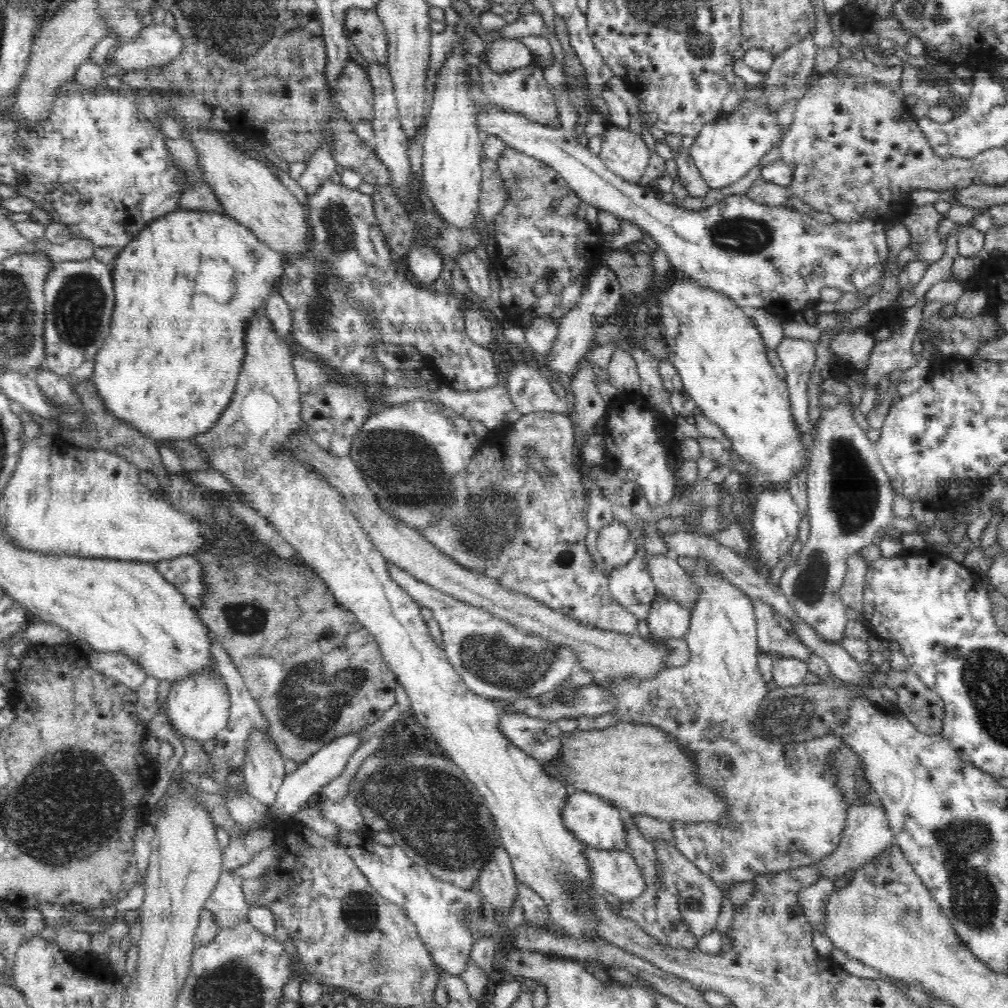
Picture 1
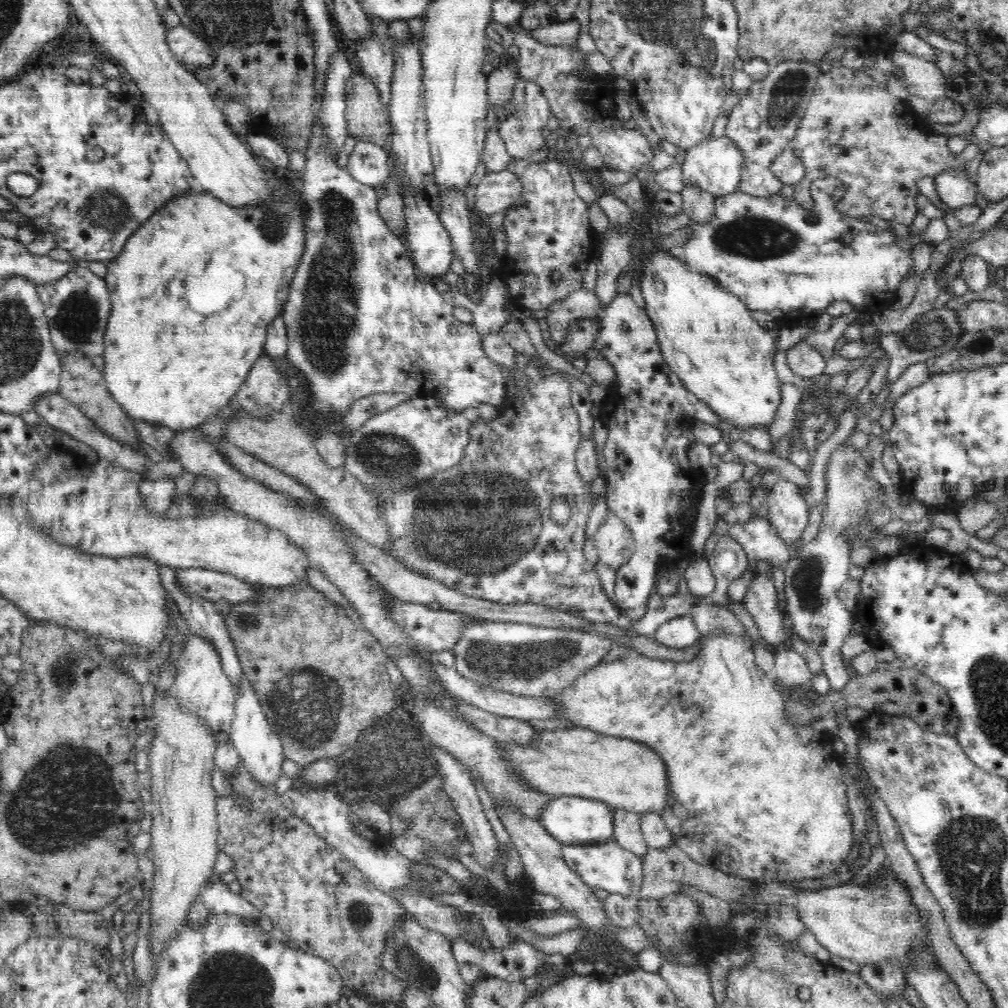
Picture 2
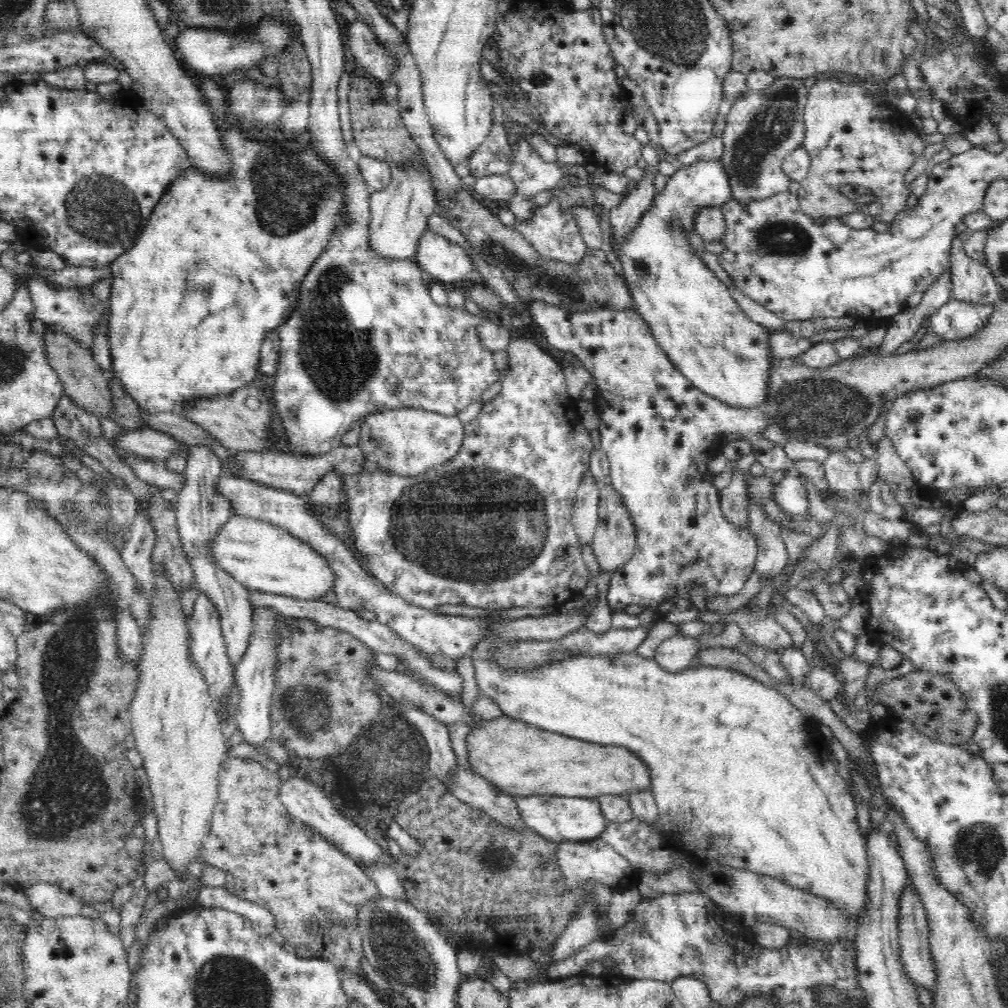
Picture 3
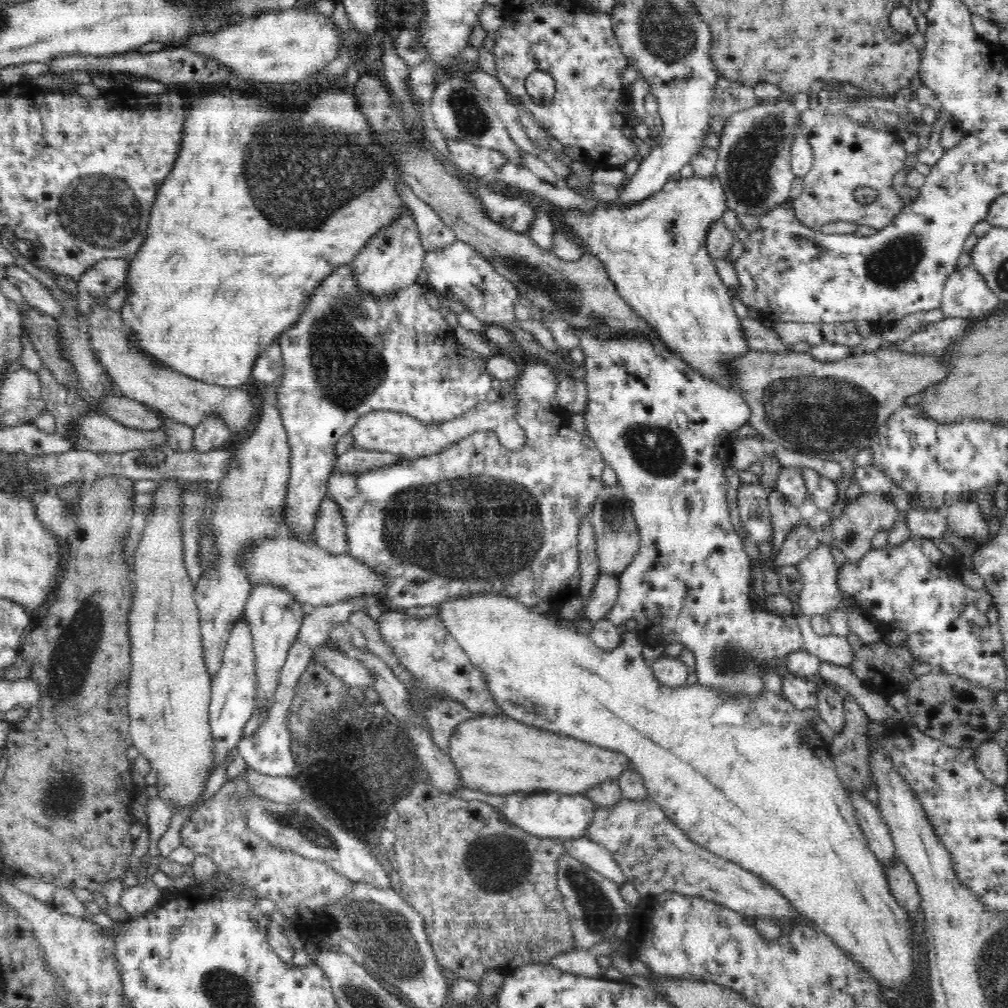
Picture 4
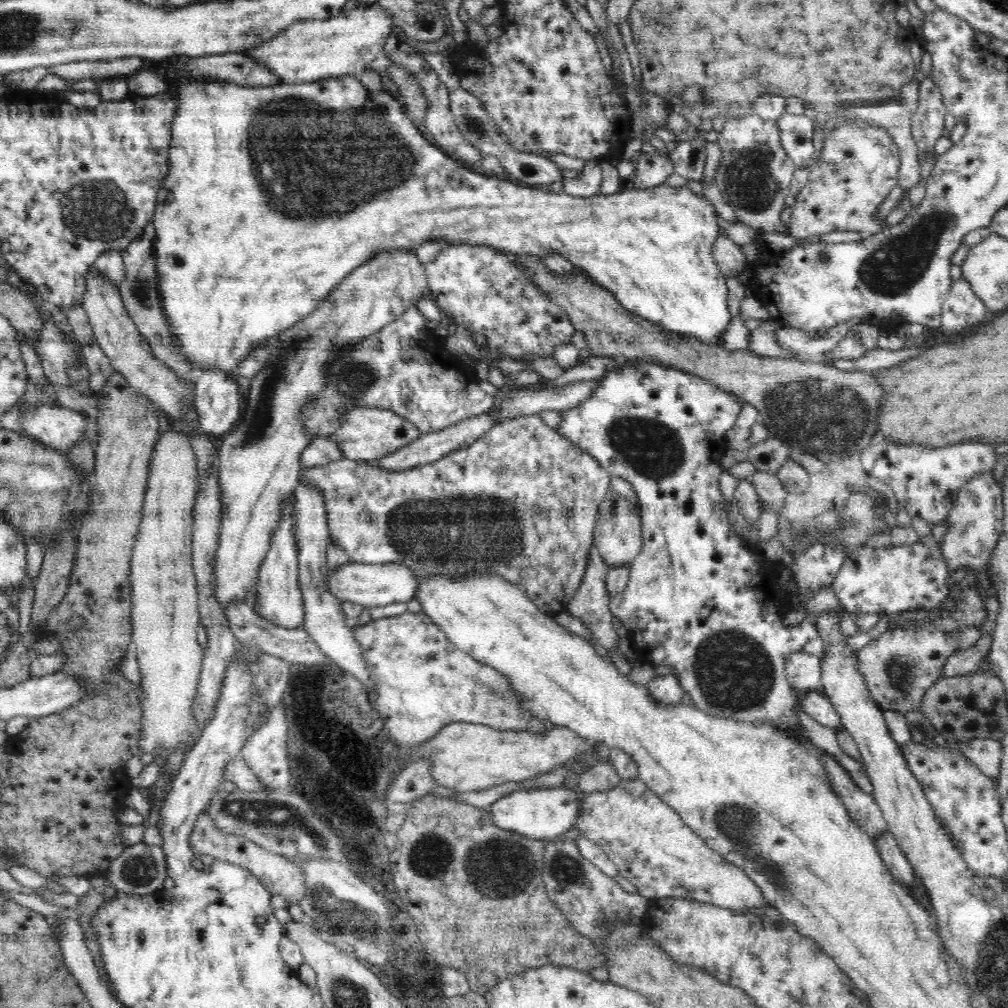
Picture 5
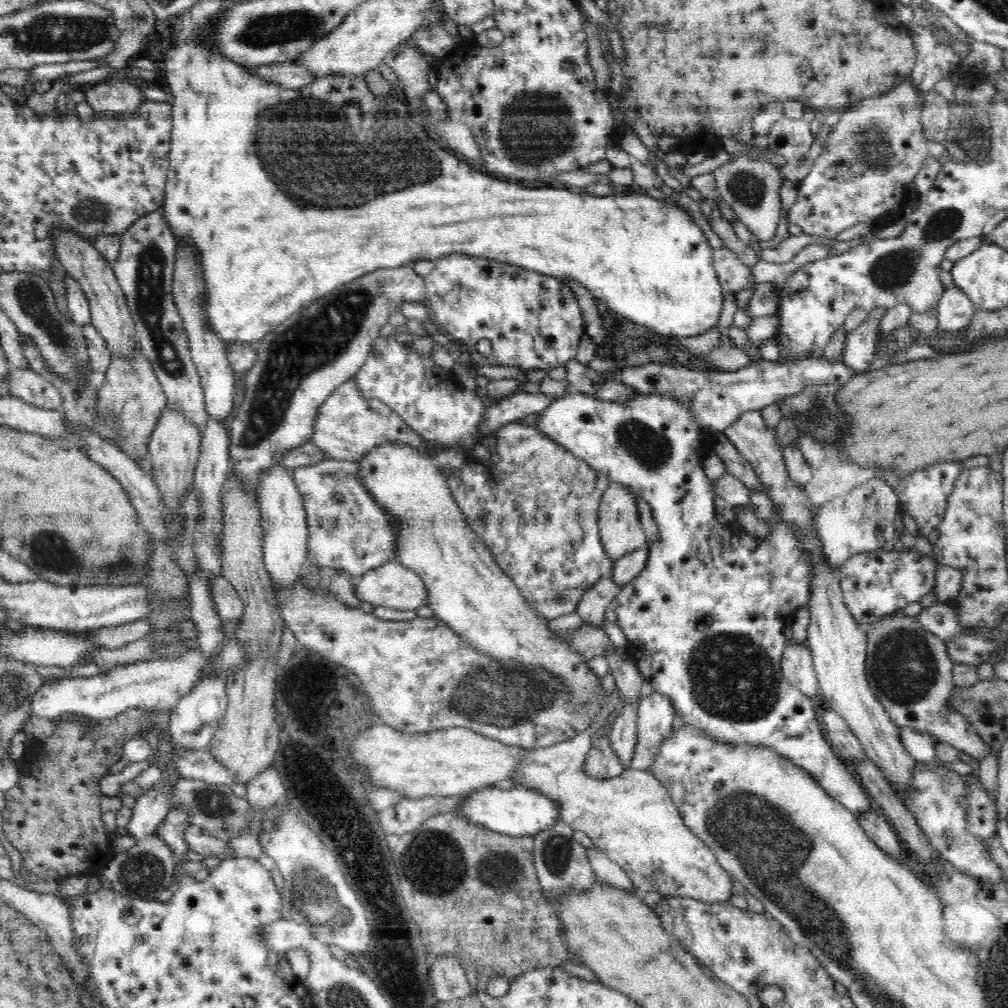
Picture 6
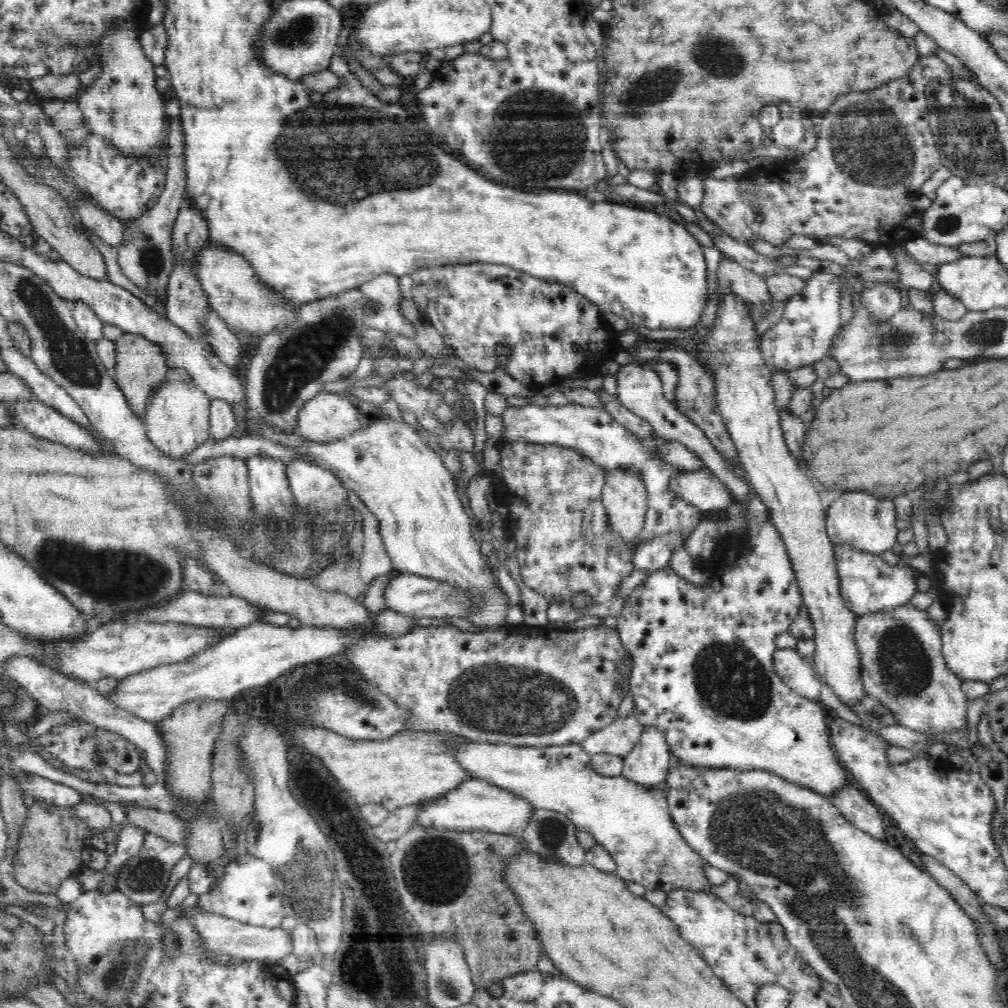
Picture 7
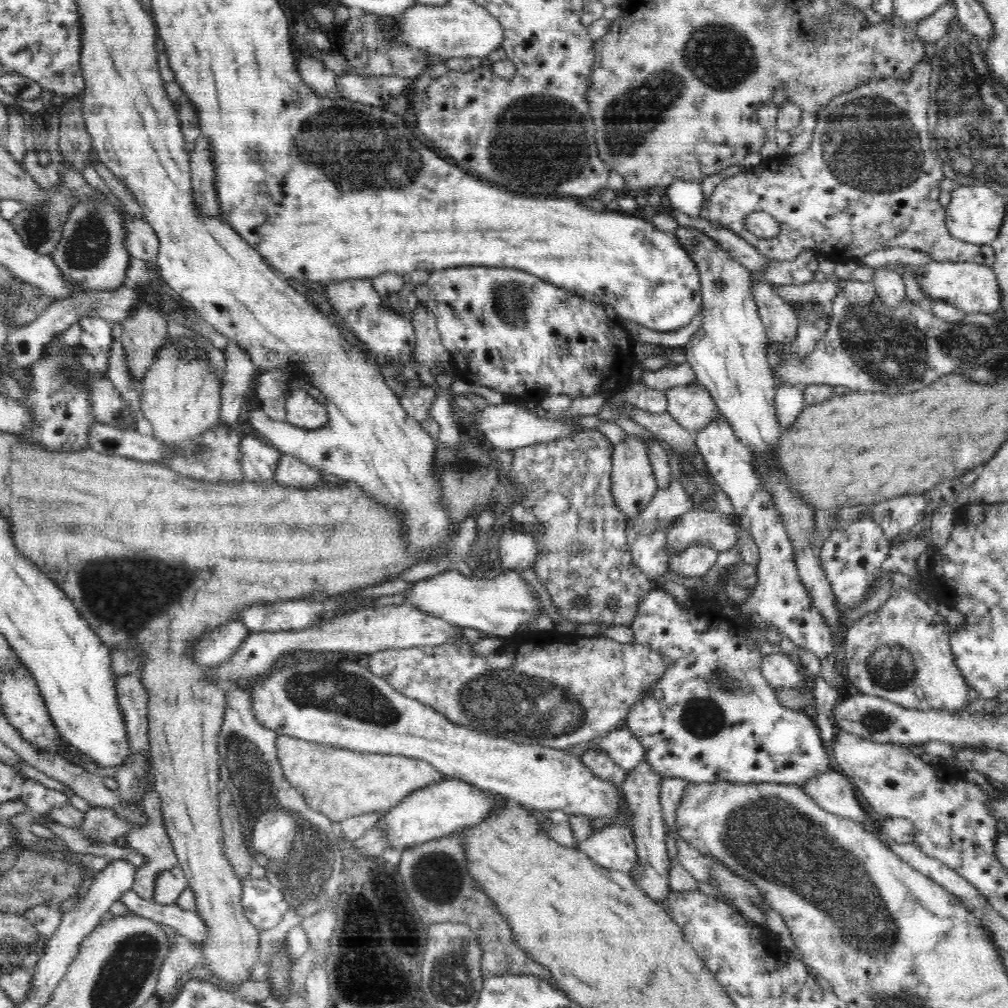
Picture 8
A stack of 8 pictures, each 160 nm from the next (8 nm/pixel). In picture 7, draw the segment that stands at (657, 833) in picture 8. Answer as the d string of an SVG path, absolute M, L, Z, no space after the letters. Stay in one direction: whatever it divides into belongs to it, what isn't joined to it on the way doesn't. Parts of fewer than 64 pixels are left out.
M644 727L638 744L623 758L622 776L646 787L665 782L670 768L669 745L664 731L658 727Z

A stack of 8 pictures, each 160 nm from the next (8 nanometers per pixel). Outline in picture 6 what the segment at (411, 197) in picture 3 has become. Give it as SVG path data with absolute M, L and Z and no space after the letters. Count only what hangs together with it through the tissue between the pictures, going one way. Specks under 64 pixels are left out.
M400 266L396 269L386 269L386 270L376 270L372 274L364 274L364 277L358 277L355 281L343 284L339 286L338 289L334 289L331 293L326 294L326 296L320 297L311 303L310 306L304 308L300 313L292 314L287 321L279 324L274 330L270 331L264 338L259 341L251 343L252 348L256 351L256 362L254 366L247 371L246 375L246 392L242 400L242 406L238 410L238 414L233 417L232 423L228 424L230 426L229 430L229 453L230 453L230 464L231 472L235 474L235 480L251 490L256 494L258 486L260 486L260 476L264 472L268 472L270 468L274 466L282 465L282 458L288 450L304 444L304 442L309 442L314 434L314 420L316 420L316 415L319 414L319 409L324 405L324 402L328 398L338 395L339 386L350 379L361 369L361 366L366 362L367 356L370 354L372 343L379 337L380 330L384 324L388 324L388 318L390 314L398 311L404 302L411 302L418 304L426 304L426 289L425 289L425 280L420 277L410 266Z

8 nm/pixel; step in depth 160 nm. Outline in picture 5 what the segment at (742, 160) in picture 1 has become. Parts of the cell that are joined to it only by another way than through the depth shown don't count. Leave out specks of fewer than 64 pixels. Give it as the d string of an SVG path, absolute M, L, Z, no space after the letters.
M344 75L343 77L330 77L327 79L318 79L314 82L300 83L300 84L288 84L280 83L272 86L238 86L237 84L230 85L228 82L223 80L193 80L190 76L183 76L184 80L181 80L181 85L178 89L178 101L176 108L176 116L174 116L174 122L171 129L171 146L169 151L169 174L163 180L161 188L157 197L156 210L152 219L152 224L155 226L155 243L154 243L154 254L156 257L156 275L157 289L160 293L160 304L164 311L167 323L175 336L175 345L177 345L177 352L182 356L185 356L189 360L196 371L198 370L214 370L217 368L222 372L234 375L237 377L237 369L240 366L240 362L252 352L252 349L256 349L264 345L267 339L275 337L276 334L280 334L282 330L286 330L291 326L294 326L296 322L300 322L303 318L306 318L308 314L312 314L320 302L322 302L336 287L339 286L340 282L343 281L344 277L348 277L348 274L352 270L356 270L358 266L364 266L364 262L368 262L370 258L376 258L375 256L383 250L400 250L400 249L414 249L420 246L424 241L431 241L436 239L442 239L448 244L458 243L476 243L476 245L482 245L486 247L492 247L496 252L500 252L504 255L513 256L516 259L516 255L534 255L541 260L545 260L546 255L550 253L560 253L564 255L570 263L575 267L578 272L584 273L587 277L590 277L592 281L596 281L598 285L608 289L616 300L620 302L625 309L630 310L638 317L645 318L650 322L656 323L657 325L663 326L666 330L670 330L673 333L680 333L682 336L688 336L706 343L709 345L722 345L722 336L724 336L724 330L728 328L728 324L732 320L730 312L728 311L728 289L726 288L726 277L718 269L712 252L712 247L718 234L720 234L720 228L718 227L718 215L714 206L708 201L705 196L698 196L694 194L692 190L689 190L687 186L683 188L671 188L670 186L660 185L650 189L632 189L619 191L617 194L610 195L595 195L589 198L572 197L564 193L563 191L559 194L549 191L545 187L532 187L530 185L519 184L514 181L499 180L497 177L489 177L486 175L479 174L478 170L470 168L450 159L440 148L433 144L429 137L425 134L422 126L418 125L407 113L405 107L400 104L400 101L394 99L389 93L385 91L373 91L374 102L370 100L368 96L368 89L359 81L357 76Z

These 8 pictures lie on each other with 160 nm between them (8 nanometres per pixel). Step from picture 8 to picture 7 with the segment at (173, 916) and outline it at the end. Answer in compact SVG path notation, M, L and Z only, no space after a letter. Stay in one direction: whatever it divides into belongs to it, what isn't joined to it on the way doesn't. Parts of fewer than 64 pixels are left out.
M190 909L190 921L194 929L200 933L205 948L214 953L227 954L238 960L250 959L276 963L293 952L292 937L281 927L251 925L197 909Z

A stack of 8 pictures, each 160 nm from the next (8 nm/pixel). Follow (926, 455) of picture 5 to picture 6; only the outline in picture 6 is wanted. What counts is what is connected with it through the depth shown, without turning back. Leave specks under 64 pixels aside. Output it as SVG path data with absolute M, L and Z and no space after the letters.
M940 462L936 466L928 466L924 470L912 472L910 476L900 478L894 470L878 470L876 478L884 480L896 493L901 504L902 513L912 516L919 526L919 535L928 537L934 528L938 528L944 518L948 498L952 494L957 478L963 472L962 462Z

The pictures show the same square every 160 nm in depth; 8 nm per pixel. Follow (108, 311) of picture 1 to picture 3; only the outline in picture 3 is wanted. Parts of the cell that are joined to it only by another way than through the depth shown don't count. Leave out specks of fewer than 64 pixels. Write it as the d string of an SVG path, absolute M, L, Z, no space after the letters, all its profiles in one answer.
M30 280L28 291L34 305L34 316L38 318L41 328L54 326L71 336L79 345L90 349L94 344L94 330L100 322L104 310L107 310L107 302L99 300L92 293L92 288L77 289L50 286L38 280Z

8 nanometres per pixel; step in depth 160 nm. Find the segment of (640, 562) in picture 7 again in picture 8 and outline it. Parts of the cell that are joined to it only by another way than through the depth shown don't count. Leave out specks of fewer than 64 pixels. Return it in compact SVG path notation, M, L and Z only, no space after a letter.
M694 509L677 516L667 528L665 550L671 555L682 552L690 544L704 544L721 552L734 548L740 526L729 514Z

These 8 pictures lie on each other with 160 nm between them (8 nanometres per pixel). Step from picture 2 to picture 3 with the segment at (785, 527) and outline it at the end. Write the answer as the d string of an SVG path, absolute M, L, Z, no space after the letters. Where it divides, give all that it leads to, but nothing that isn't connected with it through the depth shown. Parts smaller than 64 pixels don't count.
M786 474L773 488L772 498L789 520L804 517L808 513L806 487L796 474Z

